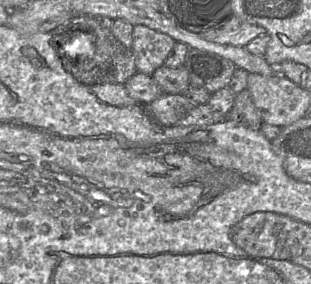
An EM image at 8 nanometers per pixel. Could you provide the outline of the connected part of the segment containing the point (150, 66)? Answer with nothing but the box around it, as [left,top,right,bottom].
[131,25,176,76]

